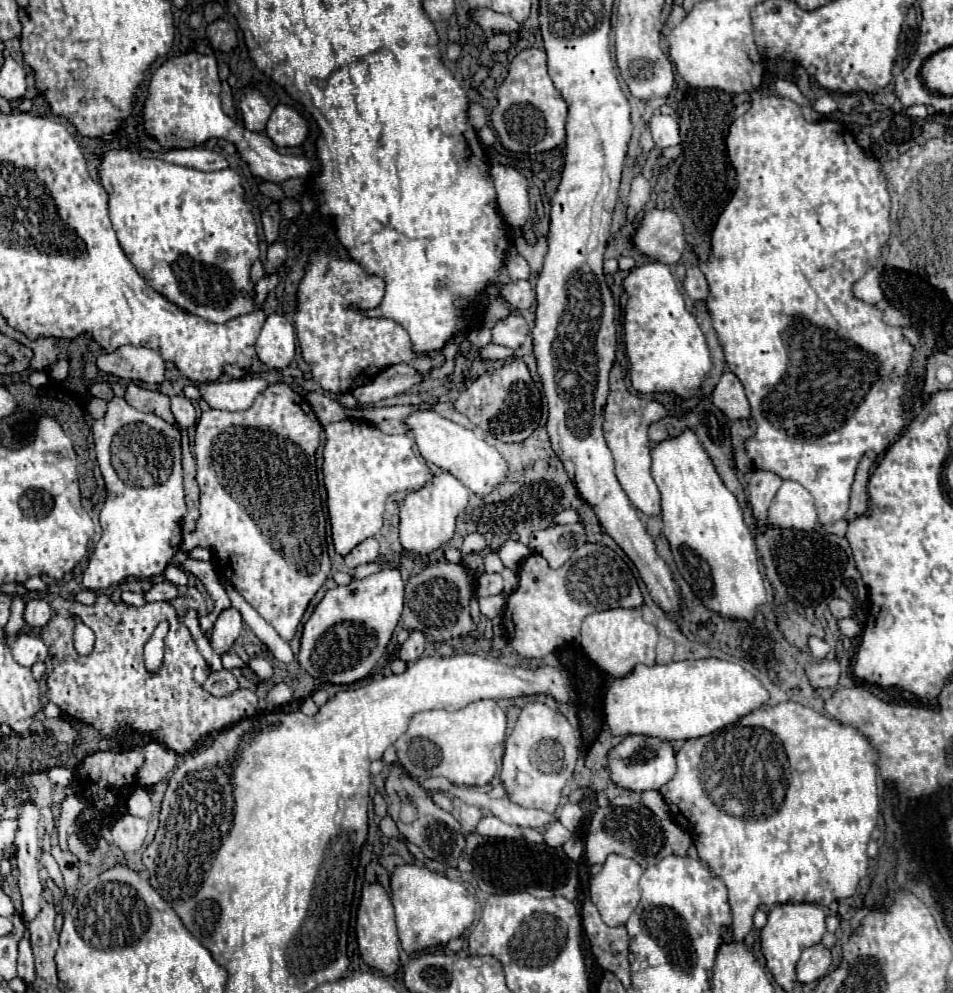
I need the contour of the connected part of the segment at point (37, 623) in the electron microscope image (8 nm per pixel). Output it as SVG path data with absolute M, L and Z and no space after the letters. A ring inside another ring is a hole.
M29 599L23 617L29 627L45 627L53 617L53 609L43 599Z

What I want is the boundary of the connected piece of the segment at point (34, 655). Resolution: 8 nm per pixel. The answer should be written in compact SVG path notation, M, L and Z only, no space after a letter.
M31 631L17 635L13 641L13 657L19 665L31 667L37 661L45 661L47 655L49 655L47 645L39 635L33 635Z

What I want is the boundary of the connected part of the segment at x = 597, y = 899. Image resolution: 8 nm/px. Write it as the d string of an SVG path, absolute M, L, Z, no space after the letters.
M613 853L611 857L607 857L603 869L599 875L595 875L591 879L591 901L597 905L603 921L609 927L617 927L617 925L625 925L629 915L635 911L641 891L639 891L639 877L643 875L643 867L637 861L631 861L629 857L617 855Z

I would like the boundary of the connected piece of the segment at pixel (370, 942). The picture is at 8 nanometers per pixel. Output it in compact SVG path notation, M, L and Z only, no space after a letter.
M367 883L361 891L361 901L357 909L357 923L355 923L359 953L363 961L375 969L379 969L385 975L391 975L399 967L399 949L397 949L397 929L395 929L395 915L393 905L383 889L381 883Z

